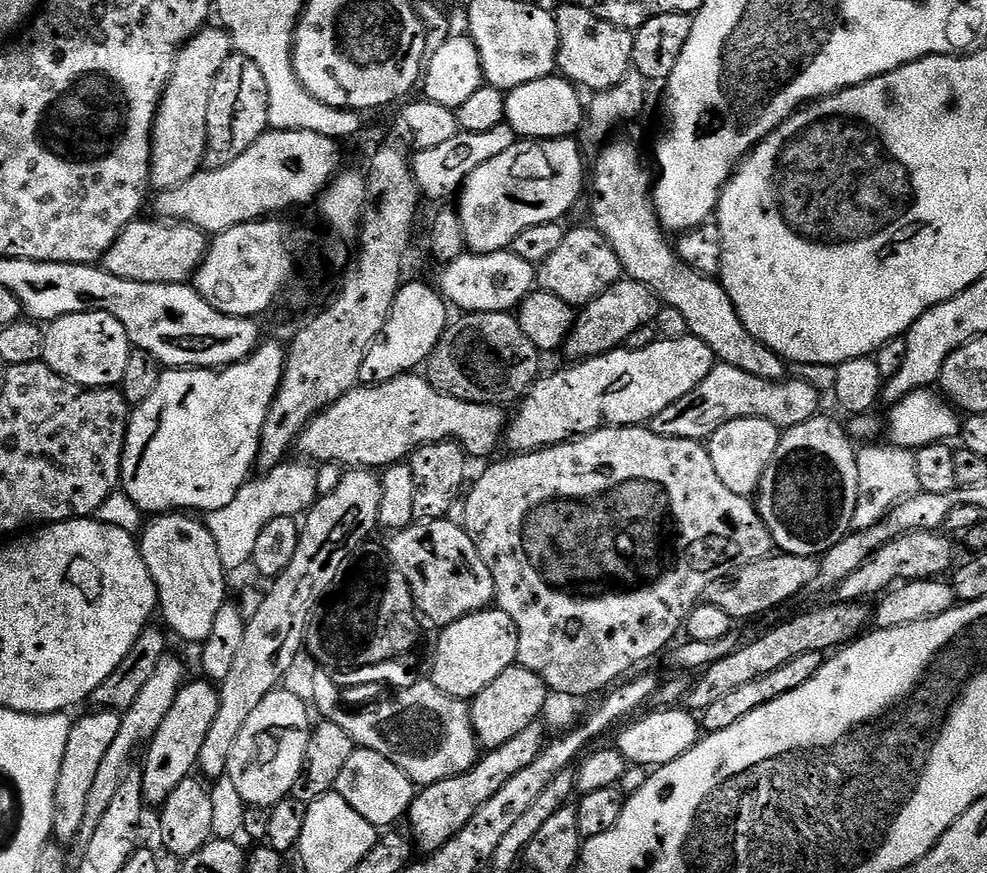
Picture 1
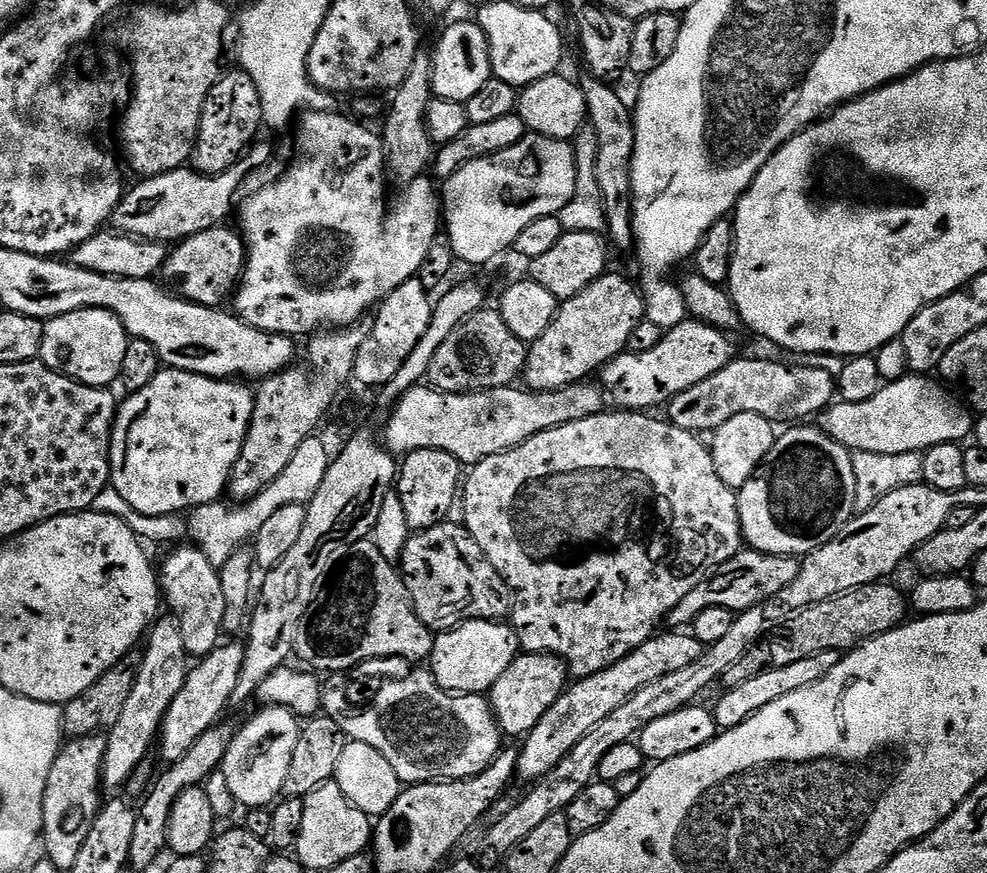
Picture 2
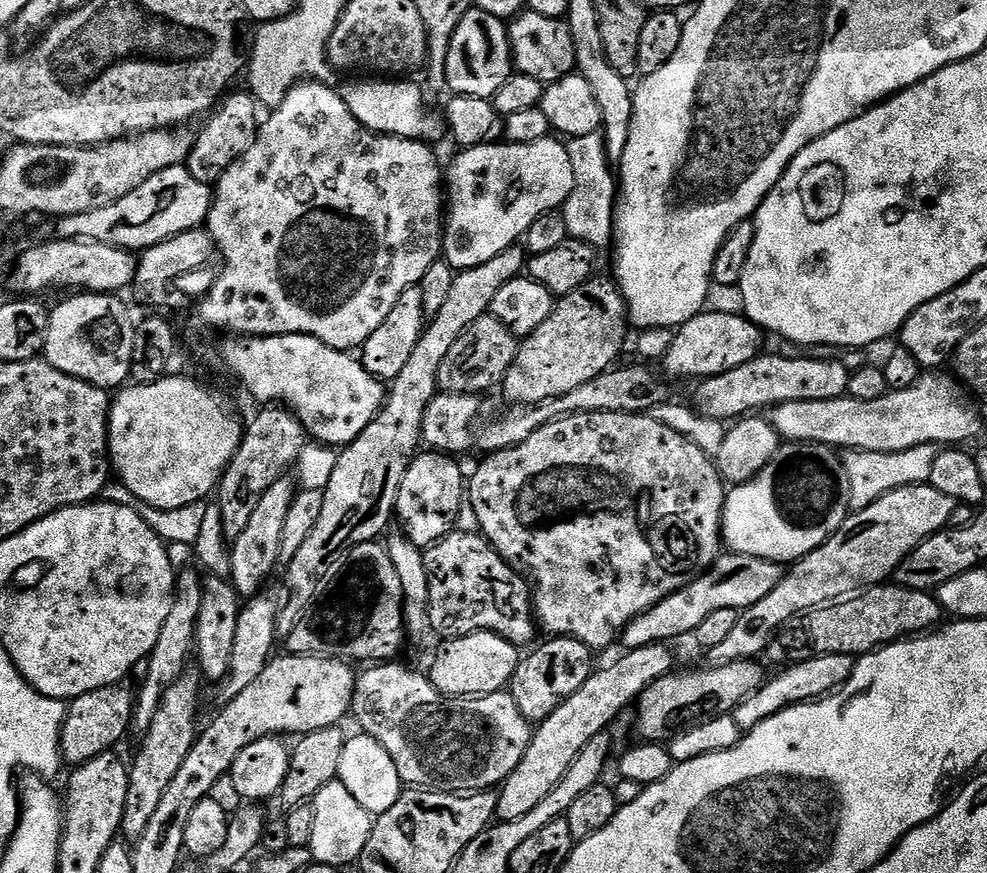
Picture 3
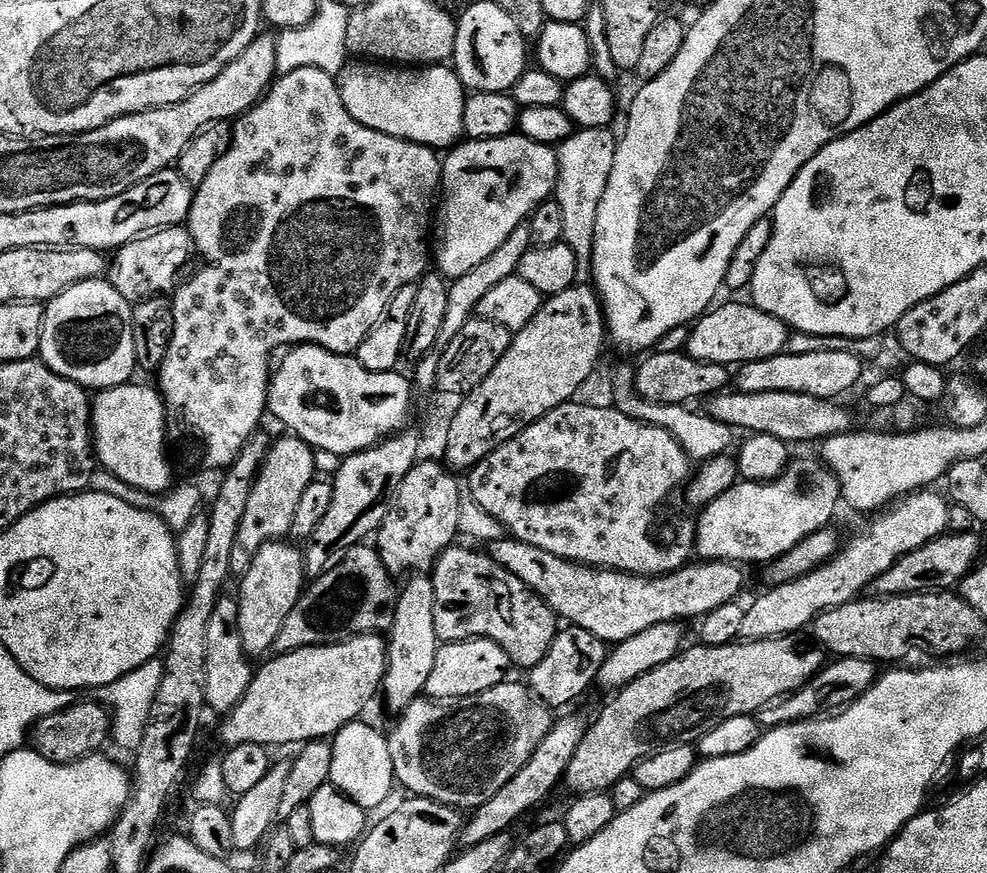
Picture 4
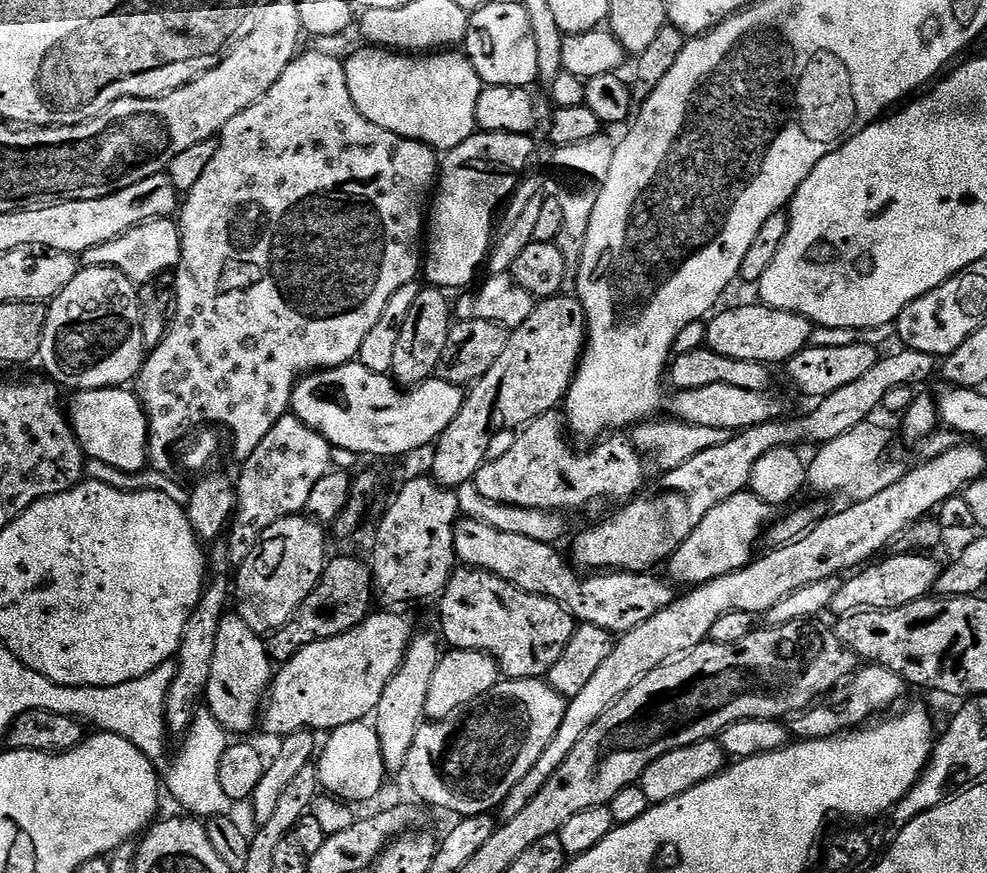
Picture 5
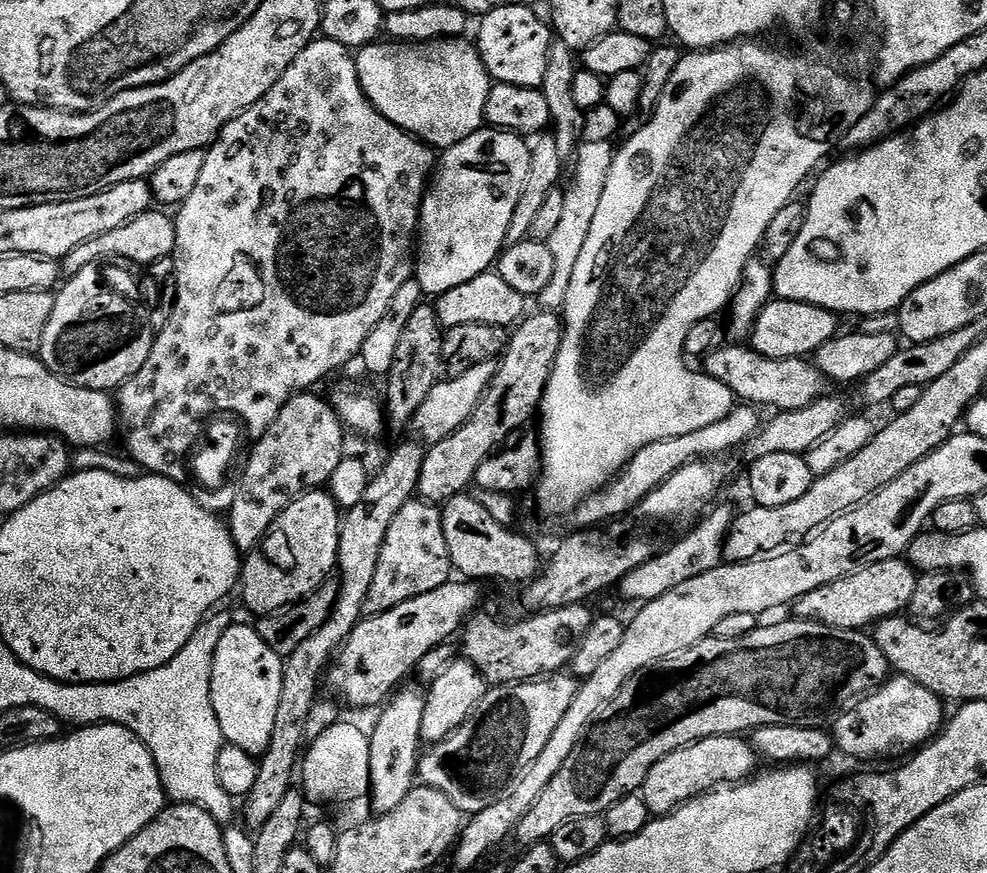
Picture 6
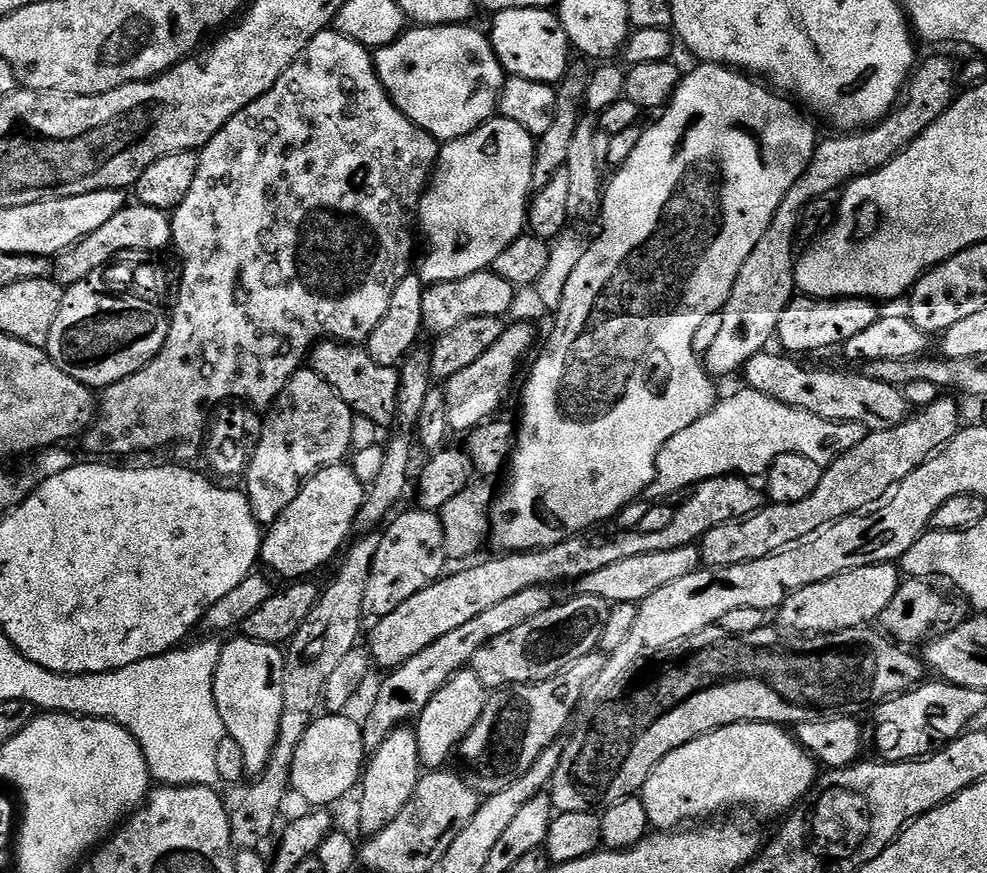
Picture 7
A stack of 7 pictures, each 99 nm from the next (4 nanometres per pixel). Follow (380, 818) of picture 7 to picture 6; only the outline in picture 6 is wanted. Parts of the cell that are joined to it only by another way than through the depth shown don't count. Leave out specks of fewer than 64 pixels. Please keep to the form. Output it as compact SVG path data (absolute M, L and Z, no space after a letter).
M401 687L383 705L370 739L370 801L376 814L397 808L418 780L422 755L422 710L426 710L428 698L423 687L408 687Z

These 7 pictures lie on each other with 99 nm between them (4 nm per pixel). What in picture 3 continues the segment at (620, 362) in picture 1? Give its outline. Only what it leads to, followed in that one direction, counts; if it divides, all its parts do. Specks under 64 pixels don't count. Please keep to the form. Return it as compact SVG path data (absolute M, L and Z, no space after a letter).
M699 312L679 328L675 329L676 337L670 342L670 350L662 361L662 367L672 376L696 376L697 381L707 380L709 376L726 374L755 356L761 355L766 339L765 333L747 316L732 312Z

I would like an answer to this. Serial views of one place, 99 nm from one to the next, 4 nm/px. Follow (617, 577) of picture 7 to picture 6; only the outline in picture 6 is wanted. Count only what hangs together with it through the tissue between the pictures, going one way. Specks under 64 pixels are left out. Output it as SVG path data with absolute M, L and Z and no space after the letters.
M715 508L707 513L709 516L697 528L690 529L665 552L664 549L657 551L655 556L626 574L626 578L618 585L618 590L621 590L626 599L647 602L662 598L662 594L670 594L674 586L682 586L682 582L690 582L690 578L698 578L698 574L706 574L706 570L720 567L724 560L724 543L734 519L734 512L728 508Z

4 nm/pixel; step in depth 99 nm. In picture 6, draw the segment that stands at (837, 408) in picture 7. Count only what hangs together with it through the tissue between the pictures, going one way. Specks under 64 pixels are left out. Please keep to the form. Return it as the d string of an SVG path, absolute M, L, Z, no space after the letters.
M718 346L713 352L708 353L707 356L703 357L702 360L702 370L709 376L710 378L714 378L718 382L722 382L726 385L732 392L733 396L736 397L737 401L743 402L744 400L748 403L748 406L756 406L752 404L769 404L772 407L772 410L776 412L789 412L790 410L802 410L802 406L810 406L815 402L815 400L819 400L821 396L825 395L826 388L824 388L824 384L826 385L826 377L816 369L815 363L811 359L801 358L799 356L787 356L786 358L766 358L766 354L758 354L756 351L751 348L751 346L732 346L736 348L724 348L725 346Z

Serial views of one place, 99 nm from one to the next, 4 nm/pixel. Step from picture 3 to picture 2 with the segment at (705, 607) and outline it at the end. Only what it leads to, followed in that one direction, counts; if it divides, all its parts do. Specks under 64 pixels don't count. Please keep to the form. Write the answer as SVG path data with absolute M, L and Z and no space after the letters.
M741 550L737 556L716 569L707 580L698 582L698 586L694 586L694 590L690 590L690 594L686 594L686 598L682 598L678 606L674 606L667 623L676 630L687 629L692 620L698 618L702 610L710 610L710 606L722 606L731 612L742 613L747 608L774 598L778 590L786 590L786 586L790 586L790 582L794 582L794 578L800 573L800 566L801 561L795 556Z

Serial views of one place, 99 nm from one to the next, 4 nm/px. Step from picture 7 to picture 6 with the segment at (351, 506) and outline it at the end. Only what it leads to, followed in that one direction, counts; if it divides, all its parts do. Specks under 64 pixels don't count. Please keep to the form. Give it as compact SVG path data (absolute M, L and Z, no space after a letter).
M309 490L293 504L286 506L286 510L270 526L258 547L243 557L238 592L244 595L245 606L256 612L257 617L266 616L287 608L289 604L296 604L310 595L316 585L323 584L331 573L328 571L336 568L341 519L342 509L327 490Z

